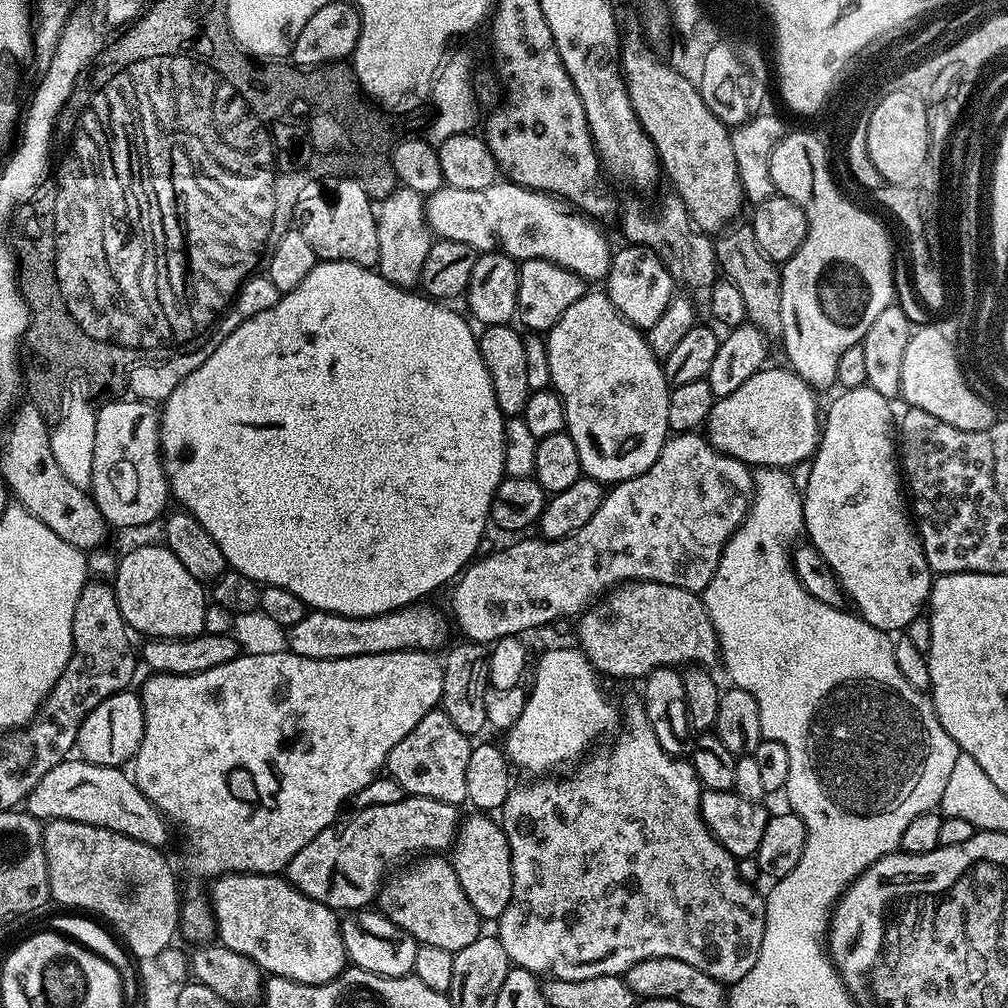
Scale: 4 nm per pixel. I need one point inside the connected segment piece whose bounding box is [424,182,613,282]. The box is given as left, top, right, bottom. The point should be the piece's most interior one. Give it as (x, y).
(527, 225)

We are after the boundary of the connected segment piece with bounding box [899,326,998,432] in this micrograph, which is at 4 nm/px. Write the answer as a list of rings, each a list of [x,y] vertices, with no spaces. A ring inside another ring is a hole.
[[[920,326],[911,333],[906,343],[906,352],[903,355],[901,386],[899,395],[905,400],[905,405],[926,410],[926,414],[934,414],[934,418],[942,418],[942,422],[950,422],[950,426],[958,426],[958,430],[986,430],[998,419],[998,412],[995,407],[985,401],[982,397],[973,395],[963,385],[963,370],[960,359],[957,356],[957,349],[953,341],[940,328],[933,326]]]

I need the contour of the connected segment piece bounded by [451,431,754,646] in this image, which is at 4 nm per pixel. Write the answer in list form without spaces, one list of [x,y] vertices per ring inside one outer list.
[[[699,431],[681,432],[673,435],[662,446],[662,450],[658,454],[654,466],[650,466],[650,470],[646,470],[641,476],[622,480],[619,484],[615,485],[605,495],[604,501],[598,506],[598,510],[594,510],[590,522],[586,522],[586,526],[582,526],[574,535],[566,536],[562,540],[545,540],[543,538],[524,540],[528,538],[520,538],[517,539],[520,540],[517,544],[512,544],[509,548],[504,548],[501,552],[496,552],[493,556],[486,557],[485,560],[477,559],[475,562],[469,564],[460,573],[458,579],[455,581],[454,587],[451,589],[451,591],[453,590],[453,613],[451,612],[451,615],[454,617],[455,627],[457,624],[468,635],[465,637],[469,641],[488,646],[507,636],[519,637],[523,634],[522,632],[528,632],[531,628],[540,628],[543,624],[550,623],[551,620],[562,619],[563,616],[579,617],[601,594],[607,593],[613,586],[619,586],[633,580],[653,580],[659,584],[678,586],[682,590],[690,590],[697,594],[703,593],[704,587],[714,578],[714,570],[722,558],[729,538],[736,533],[740,523],[747,516],[753,495],[754,476],[750,471],[749,465],[743,464],[740,460],[735,460],[733,456],[728,456],[724,452],[719,452],[717,448],[713,448]]]

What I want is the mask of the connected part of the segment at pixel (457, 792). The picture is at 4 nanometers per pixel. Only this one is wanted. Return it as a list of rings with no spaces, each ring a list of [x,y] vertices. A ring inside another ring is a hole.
[[[434,710],[394,746],[388,755],[387,775],[398,782],[410,796],[425,796],[438,802],[446,802],[457,806],[467,801],[466,794],[466,762],[470,762],[474,744],[442,710]]]

